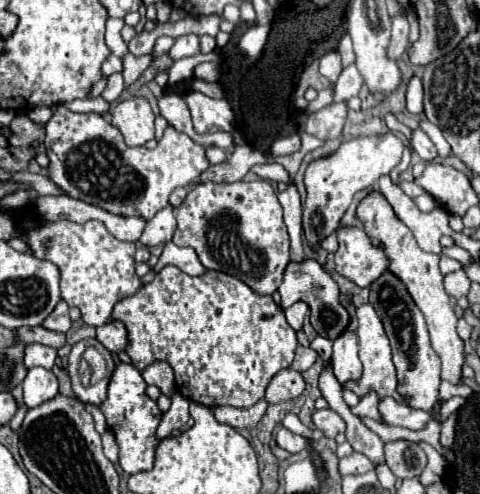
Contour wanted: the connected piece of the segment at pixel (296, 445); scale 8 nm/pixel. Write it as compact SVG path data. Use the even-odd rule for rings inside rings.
M281 428L281 430L277 432L277 444L279 444L281 448L285 448L287 452L291 452L291 454L301 452L303 448L307 448L307 440L305 440L303 436L297 436L297 434L293 434L293 432L285 430L285 428Z

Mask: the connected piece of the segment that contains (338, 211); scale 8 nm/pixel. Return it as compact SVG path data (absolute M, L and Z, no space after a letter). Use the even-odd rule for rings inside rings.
M385 132L371 138L355 138L339 146L339 150L329 156L315 160L307 166L305 188L307 200L303 210L303 232L311 248L319 248L321 242L339 228L341 216L351 204L355 192L373 186L383 174L389 174L403 156L403 142L393 132Z

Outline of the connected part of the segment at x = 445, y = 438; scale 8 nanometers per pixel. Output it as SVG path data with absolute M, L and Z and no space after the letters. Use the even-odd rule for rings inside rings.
M449 414L447 420L441 422L441 444L451 448L453 440L455 440L455 424L457 424L457 414Z

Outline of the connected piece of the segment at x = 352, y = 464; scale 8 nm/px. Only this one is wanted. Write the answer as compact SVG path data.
M353 452L351 456L339 460L339 474L343 474L343 476L345 474L365 474L373 468L375 468L373 462L369 462L369 458L365 458L359 452Z

